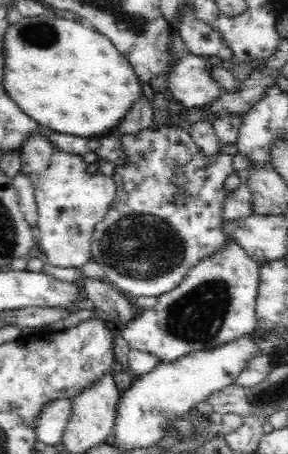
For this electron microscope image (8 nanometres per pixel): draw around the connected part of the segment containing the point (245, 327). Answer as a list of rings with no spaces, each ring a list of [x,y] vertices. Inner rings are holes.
[[[226,237],[225,240],[226,246],[223,250],[215,252],[192,267],[175,289],[160,295],[153,307],[140,310],[139,317],[135,317],[121,328],[119,334],[127,341],[130,348],[151,353],[161,363],[170,363],[191,351],[213,349],[255,331],[258,324],[255,306],[260,267],[235,240]]]

